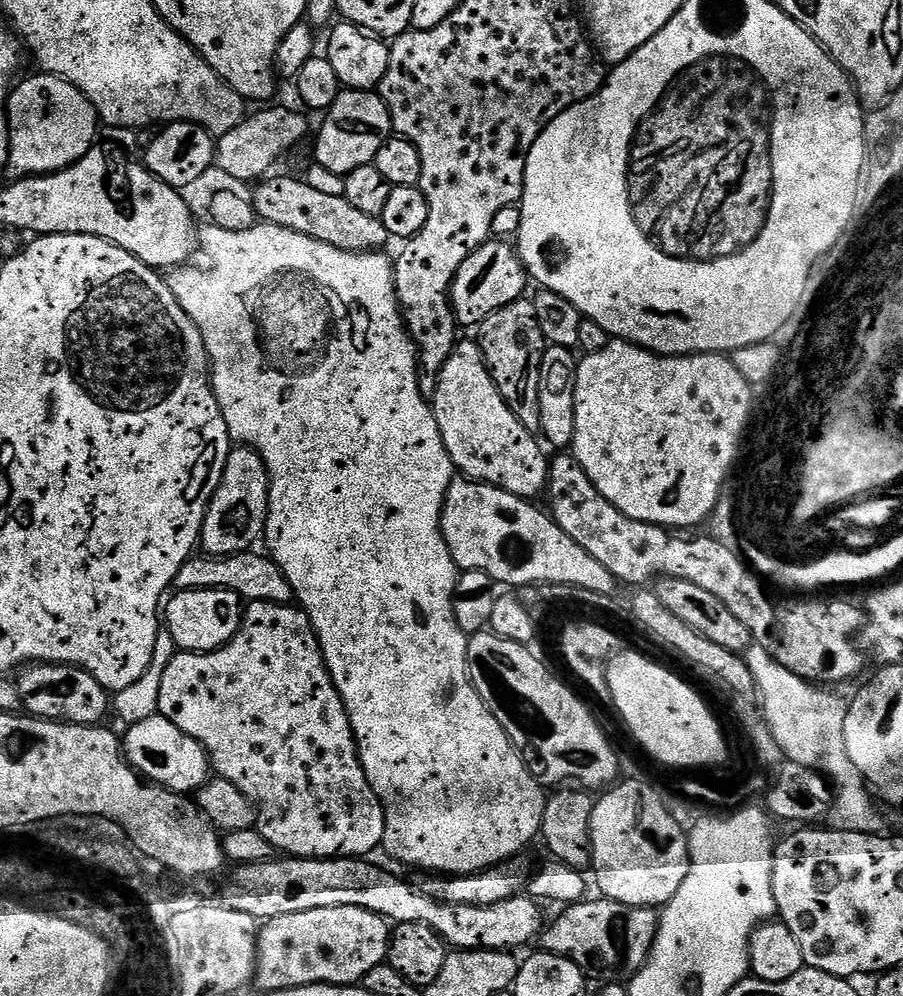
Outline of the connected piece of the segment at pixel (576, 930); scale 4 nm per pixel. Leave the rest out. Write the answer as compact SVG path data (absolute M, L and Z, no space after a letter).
M589 898L582 904L565 907L561 912L564 913L553 924L551 921L543 929L543 951L565 956L593 977L603 972L608 978L635 976L648 963L660 935L661 917L654 908L635 908L619 904L617 900Z

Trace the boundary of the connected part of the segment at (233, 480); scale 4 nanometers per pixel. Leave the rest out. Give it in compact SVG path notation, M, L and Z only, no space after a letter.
M247 446L233 447L226 458L226 466L222 470L222 478L218 482L218 490L212 496L204 515L204 525L200 531L199 547L209 556L233 556L239 552L249 551L255 540L264 535L264 523L268 517L268 471L262 462L260 453Z

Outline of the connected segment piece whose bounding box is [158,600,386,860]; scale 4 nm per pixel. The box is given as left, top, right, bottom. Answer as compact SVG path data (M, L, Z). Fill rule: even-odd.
M253 600L243 609L240 628L236 632L236 637L230 643L218 648L214 652L182 652L177 651L172 657L172 661L166 666L166 674L162 674L162 690L158 690L158 706L160 707L159 715L165 716L170 722L174 722L174 726L178 726L178 730L182 730L190 738L194 738L197 742L208 751L208 758L211 767L214 769L215 775L221 780L229 780L234 782L234 786L238 786L238 790L242 790L242 794L246 794L246 798L256 807L256 822L258 831L262 834L262 838L266 838L266 842L270 842L270 846L277 853L283 854L288 858L299 858L302 860L331 860L333 858L368 858L373 854L375 848L379 849L384 842L384 831L386 830L386 818L384 817L384 808L380 805L379 798L374 794L374 790L370 786L370 782L366 778L364 768L360 764L360 751L356 748L356 736L352 732L352 723L348 717L346 706L342 702L342 698L338 694L338 690L332 681L332 675L328 672L328 666L324 663L324 654L320 651L320 639L312 630L310 618L299 607L292 604L271 604L265 600Z

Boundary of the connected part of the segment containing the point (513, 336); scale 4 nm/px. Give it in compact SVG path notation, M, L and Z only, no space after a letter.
M521 298L512 304L502 306L478 325L478 343L484 355L484 364L494 378L506 406L526 426L526 430L536 434L542 426L542 406L538 402L538 386L546 341L538 326L538 314L532 300Z

